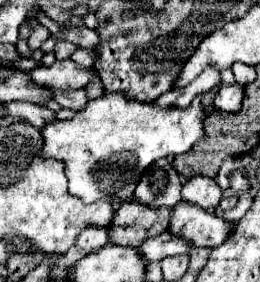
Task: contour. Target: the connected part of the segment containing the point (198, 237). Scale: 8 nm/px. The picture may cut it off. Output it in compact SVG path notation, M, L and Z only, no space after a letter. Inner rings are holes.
M182 201L172 207L172 217L168 223L168 233L184 237L192 247L214 249L226 239L228 223L214 213L208 213L196 205Z

